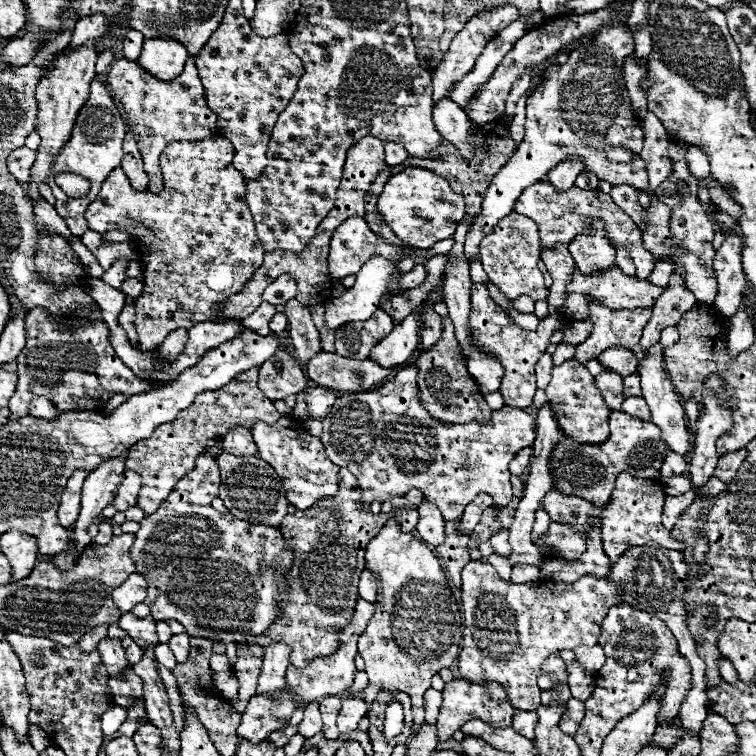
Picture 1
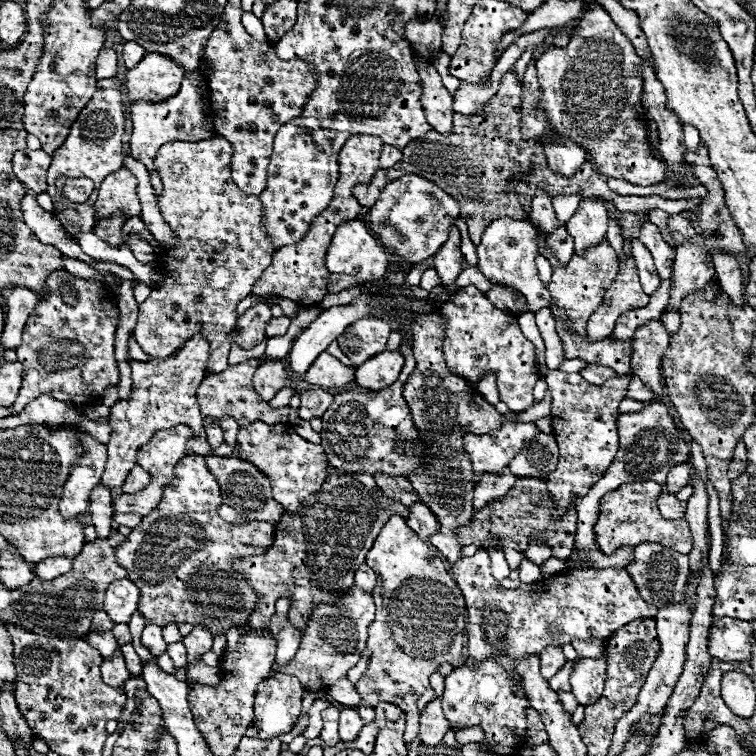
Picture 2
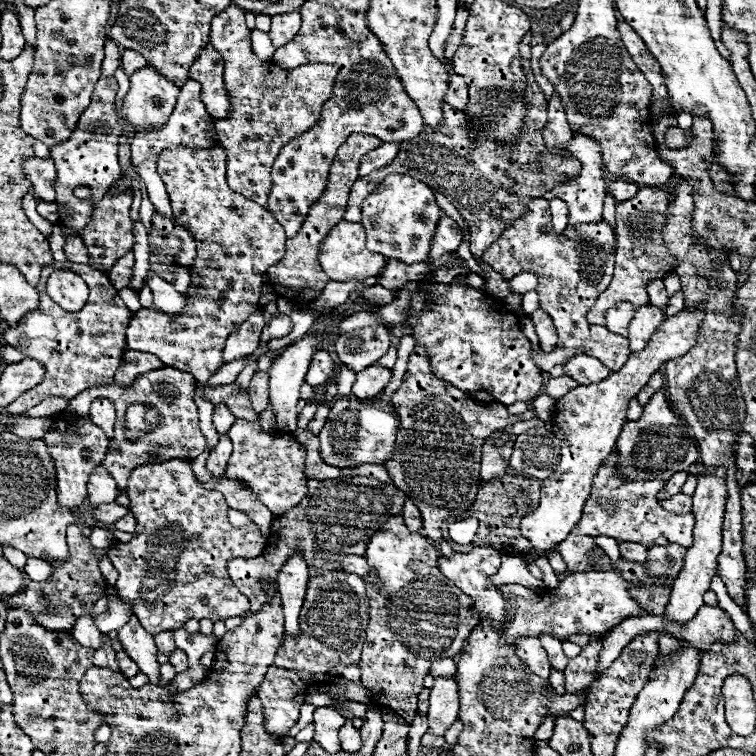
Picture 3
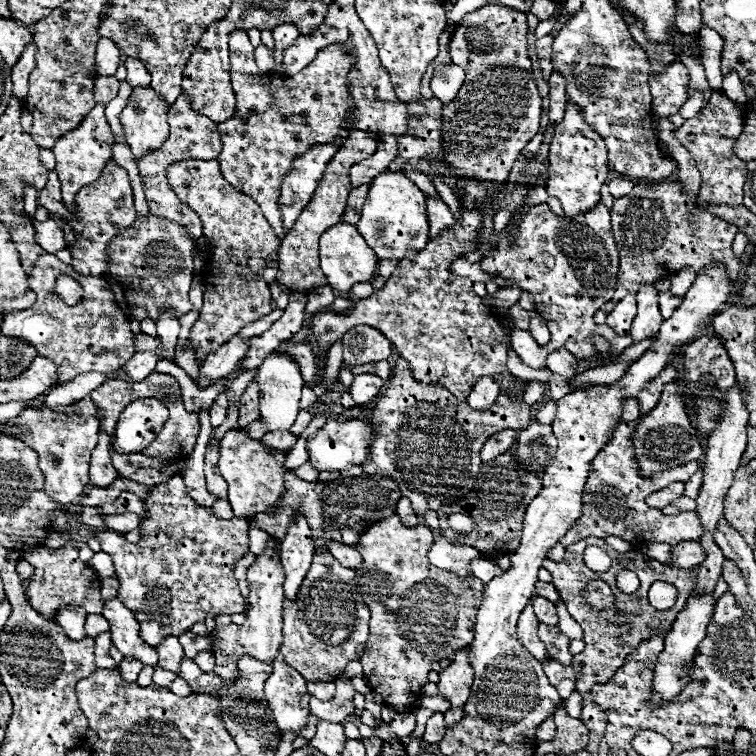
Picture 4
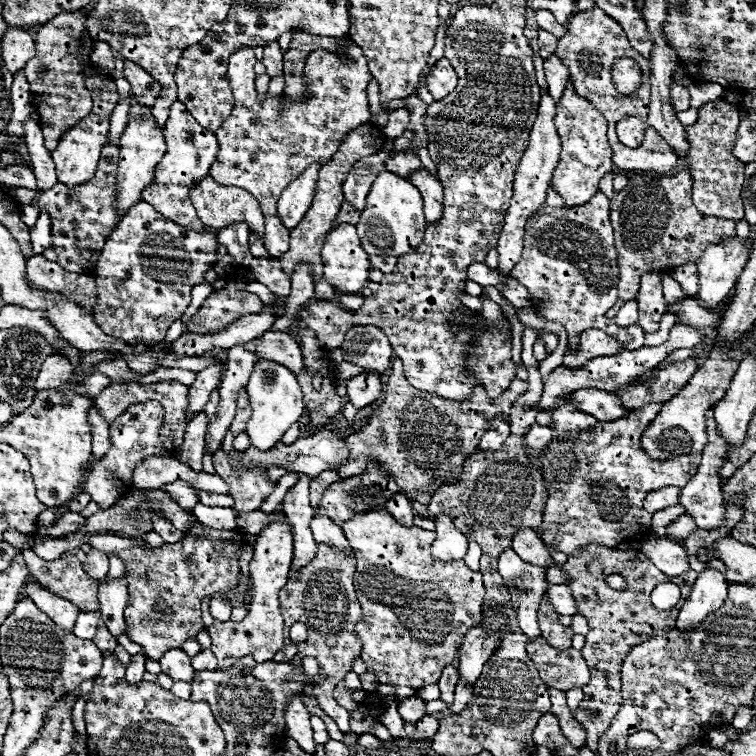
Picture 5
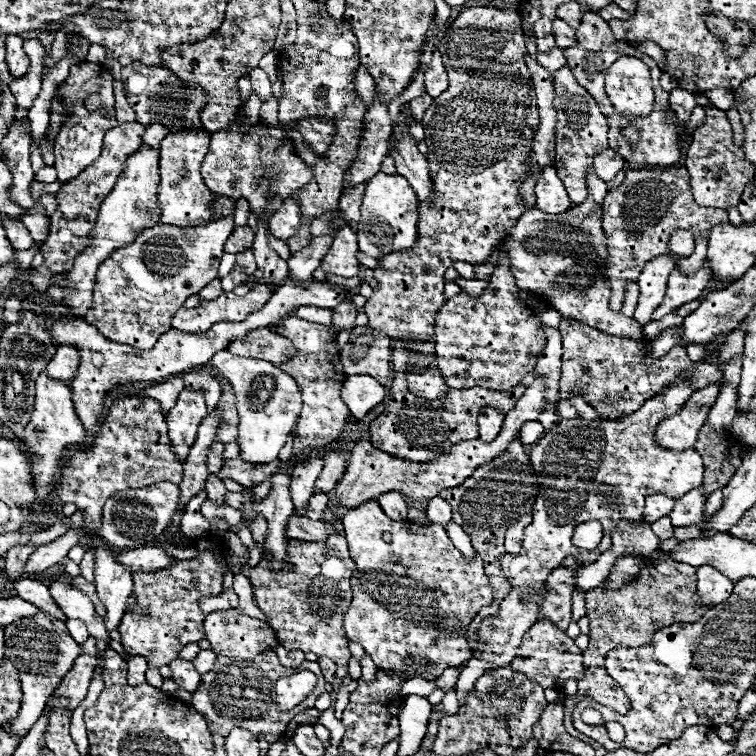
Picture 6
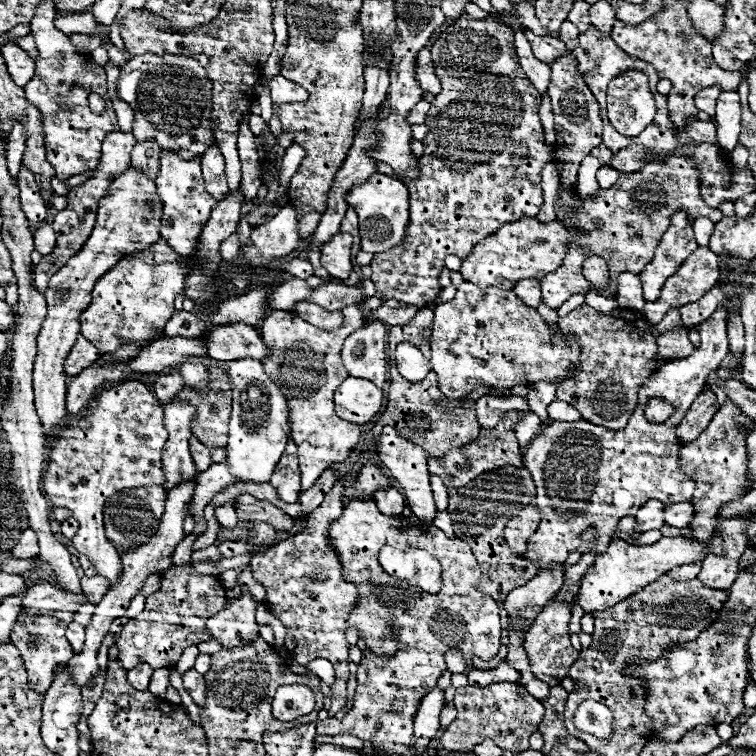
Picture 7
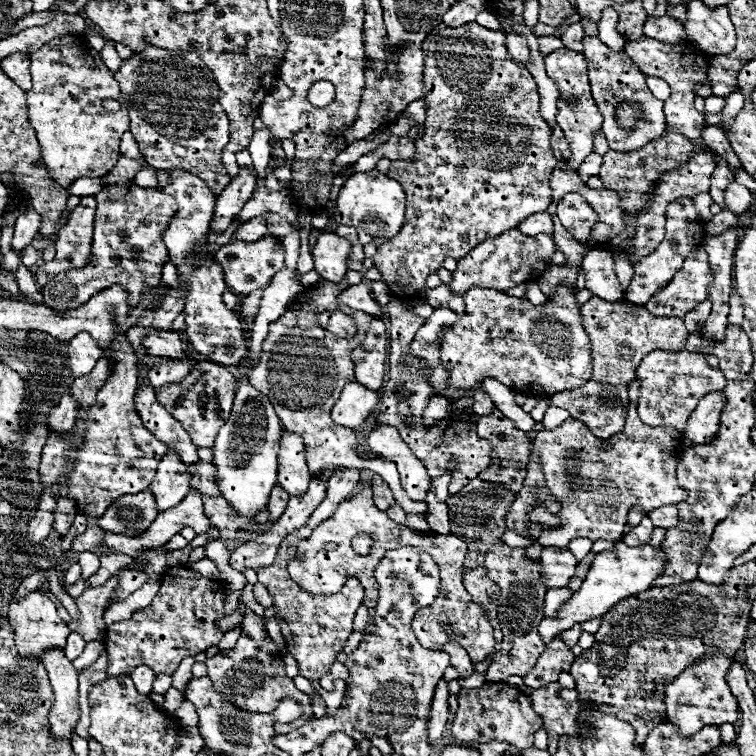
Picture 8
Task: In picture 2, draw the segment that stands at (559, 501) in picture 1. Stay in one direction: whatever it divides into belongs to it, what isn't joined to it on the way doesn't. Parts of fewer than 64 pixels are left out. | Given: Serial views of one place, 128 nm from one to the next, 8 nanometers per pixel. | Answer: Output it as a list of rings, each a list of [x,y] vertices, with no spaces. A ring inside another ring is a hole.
[[[518,478],[504,498],[488,502],[484,508],[480,508],[478,512],[472,514],[470,526],[462,528],[458,532],[458,542],[462,546],[474,544],[474,546],[486,548],[486,550],[514,548],[516,552],[524,552],[530,546],[530,538],[538,536],[538,532],[540,532],[544,536],[544,544],[550,546],[552,556],[556,556],[560,560],[566,560],[572,552],[572,546],[574,546],[576,510],[570,510],[568,514],[562,516],[562,520],[552,522],[550,506],[552,506],[552,498],[550,498],[542,480],[538,480],[538,478]]]

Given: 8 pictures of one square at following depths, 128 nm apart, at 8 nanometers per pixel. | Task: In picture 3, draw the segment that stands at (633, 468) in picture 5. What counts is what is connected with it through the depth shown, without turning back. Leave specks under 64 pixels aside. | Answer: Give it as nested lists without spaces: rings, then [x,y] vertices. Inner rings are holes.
[[[616,448],[610,458],[602,464],[602,470],[594,476],[594,484],[590,490],[590,498],[586,500],[584,514],[578,526],[562,540],[556,550],[566,560],[572,570],[590,570],[590,560],[586,552],[596,546],[596,536],[606,534],[616,538],[618,542],[638,542],[644,546],[668,546],[672,542],[690,548],[692,546],[692,528],[695,525],[694,514],[670,514],[662,506],[658,506],[656,494],[662,490],[666,482],[662,480],[626,480],[618,472],[618,456]]]

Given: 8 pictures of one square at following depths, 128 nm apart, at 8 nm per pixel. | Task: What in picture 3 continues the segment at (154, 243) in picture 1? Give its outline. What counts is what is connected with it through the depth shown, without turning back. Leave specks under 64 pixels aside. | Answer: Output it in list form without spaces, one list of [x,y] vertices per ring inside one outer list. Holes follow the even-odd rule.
[[[176,146],[162,150],[158,158],[158,174],[162,176],[174,216],[190,226],[190,234],[196,240],[196,260],[190,266],[190,288],[186,292],[186,306],[184,314],[178,316],[176,322],[170,320],[168,314],[152,310],[140,310],[128,324],[128,348],[138,352],[148,352],[158,356],[166,366],[174,366],[176,370],[190,372],[198,382],[206,382],[222,364],[222,350],[226,338],[238,330],[242,322],[254,310],[262,310],[260,296],[262,296],[262,276],[266,270],[282,260],[286,234],[282,226],[274,220],[274,216],[258,206],[256,202],[236,194],[226,184],[226,152],[222,146],[214,148],[186,148]]]

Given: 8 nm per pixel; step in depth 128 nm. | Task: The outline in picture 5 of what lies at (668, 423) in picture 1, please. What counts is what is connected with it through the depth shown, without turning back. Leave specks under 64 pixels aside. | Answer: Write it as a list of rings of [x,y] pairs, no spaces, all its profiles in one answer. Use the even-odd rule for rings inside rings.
[[[664,272],[642,274],[642,280],[640,280],[640,292],[636,300],[640,308],[638,324],[644,328],[644,332],[658,330],[660,316],[666,312],[666,302],[662,296],[662,276]]]

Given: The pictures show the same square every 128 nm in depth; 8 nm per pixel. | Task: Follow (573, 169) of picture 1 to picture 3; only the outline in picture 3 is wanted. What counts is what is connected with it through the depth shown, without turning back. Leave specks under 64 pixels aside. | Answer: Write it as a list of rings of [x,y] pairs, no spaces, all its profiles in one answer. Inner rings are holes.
[[[558,92],[552,94],[550,102],[548,102],[548,124],[542,132],[546,148],[554,154],[554,150],[566,142],[572,140],[570,136],[570,126],[566,122],[566,114],[564,114],[564,106],[558,98]]]

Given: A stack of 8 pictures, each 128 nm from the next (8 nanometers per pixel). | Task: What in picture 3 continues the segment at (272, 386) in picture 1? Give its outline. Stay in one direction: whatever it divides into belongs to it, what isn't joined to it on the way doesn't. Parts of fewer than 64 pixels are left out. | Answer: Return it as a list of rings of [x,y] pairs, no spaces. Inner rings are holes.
[[[256,372],[252,376],[248,396],[250,396],[252,408],[256,414],[260,414],[268,408],[268,374],[266,372]]]

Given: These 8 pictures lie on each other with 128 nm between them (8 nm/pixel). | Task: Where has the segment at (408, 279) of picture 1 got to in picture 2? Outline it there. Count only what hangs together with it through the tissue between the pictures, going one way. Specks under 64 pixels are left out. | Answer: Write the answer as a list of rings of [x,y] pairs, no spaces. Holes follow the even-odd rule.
[[[434,268],[424,270],[424,274],[422,274],[422,282],[420,282],[420,288],[424,288],[424,290],[432,290],[434,286],[440,286],[440,284],[442,284],[442,280],[440,280],[440,276],[438,276],[438,272],[436,272]]]

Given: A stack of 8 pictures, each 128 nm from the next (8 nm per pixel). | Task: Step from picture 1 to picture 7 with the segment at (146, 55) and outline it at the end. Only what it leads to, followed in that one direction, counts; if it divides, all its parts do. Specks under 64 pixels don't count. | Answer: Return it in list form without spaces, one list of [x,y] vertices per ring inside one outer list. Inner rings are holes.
[[[128,168],[124,174],[120,174],[116,180],[112,180],[112,184],[108,186],[104,198],[98,204],[98,218],[96,218],[96,226],[88,238],[88,242],[82,246],[82,250],[70,258],[66,262],[64,268],[60,268],[52,278],[50,284],[44,292],[44,298],[48,302],[48,316],[42,324],[42,330],[38,334],[38,356],[34,362],[34,394],[36,394],[36,412],[42,420],[44,432],[46,436],[50,436],[50,432],[58,430],[64,426],[68,412],[66,412],[66,374],[64,374],[64,360],[66,354],[72,350],[80,328],[78,328],[78,318],[80,314],[86,310],[86,306],[90,304],[90,296],[92,296],[92,288],[96,286],[96,282],[102,278],[102,274],[106,274],[106,270],[110,270],[110,266],[116,266],[118,260],[122,260],[122,256],[126,254],[136,254],[138,250],[146,250],[146,246],[152,246],[154,242],[160,240],[160,220],[162,220],[162,200],[156,194],[156,186],[152,180],[148,180],[138,168]]]

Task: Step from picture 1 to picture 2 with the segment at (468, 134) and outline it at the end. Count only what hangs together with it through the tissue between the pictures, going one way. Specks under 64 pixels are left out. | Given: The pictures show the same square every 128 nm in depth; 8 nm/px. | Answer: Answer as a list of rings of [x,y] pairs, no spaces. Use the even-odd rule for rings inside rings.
[[[414,54],[414,60],[416,60],[416,66],[418,66],[418,82],[422,86],[422,108],[424,108],[424,114],[426,114],[426,120],[428,124],[448,136],[452,132],[452,94],[444,88],[442,80],[440,80],[440,74],[436,72],[436,68],[420,58],[418,54]]]

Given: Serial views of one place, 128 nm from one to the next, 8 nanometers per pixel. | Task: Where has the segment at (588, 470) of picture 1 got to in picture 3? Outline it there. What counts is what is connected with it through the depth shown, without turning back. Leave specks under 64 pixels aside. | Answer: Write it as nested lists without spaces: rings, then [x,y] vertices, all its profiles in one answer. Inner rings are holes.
[[[664,392],[652,396],[652,400],[644,406],[642,418],[636,422],[626,422],[620,438],[616,442],[618,448],[618,472],[620,476],[628,480],[666,480],[670,474],[676,474],[678,470],[688,470],[692,464],[698,462],[700,454],[696,450],[694,438],[688,434],[688,430],[680,428],[652,428],[652,426],[678,426],[680,420],[672,412]],[[625,542],[619,544],[620,556],[633,562],[644,562],[647,556],[647,547],[634,543]]]

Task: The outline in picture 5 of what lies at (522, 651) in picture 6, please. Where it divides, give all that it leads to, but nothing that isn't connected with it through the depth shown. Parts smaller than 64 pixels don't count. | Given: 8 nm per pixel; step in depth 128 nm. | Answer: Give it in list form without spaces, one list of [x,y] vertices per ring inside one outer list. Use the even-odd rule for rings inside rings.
[[[542,636],[528,640],[526,644],[530,660],[548,688],[568,692],[570,688],[582,688],[586,682],[590,682],[590,670],[584,658],[580,658],[578,650],[554,650]]]

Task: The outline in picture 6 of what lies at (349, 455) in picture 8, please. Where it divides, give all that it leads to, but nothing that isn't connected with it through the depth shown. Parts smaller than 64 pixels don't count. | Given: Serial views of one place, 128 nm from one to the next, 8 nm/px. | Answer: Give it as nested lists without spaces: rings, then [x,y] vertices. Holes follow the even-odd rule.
[[[346,300],[334,308],[332,328],[314,326],[312,322],[306,322],[302,318],[298,318],[296,314],[286,316],[274,324],[274,330],[278,334],[282,334],[284,338],[290,338],[290,342],[294,342],[294,348],[296,348],[296,354],[290,362],[282,362],[276,366],[282,372],[290,374],[298,382],[298,388],[302,394],[302,410],[300,410],[296,432],[294,432],[294,460],[296,460],[296,464],[294,464],[292,484],[290,484],[290,494],[292,494],[292,502],[298,510],[298,516],[304,516],[304,506],[308,504],[312,490],[314,490],[314,482],[316,482],[316,478],[324,466],[326,448],[334,440],[340,438],[346,424],[350,422],[350,414],[340,400],[340,386],[346,380],[346,374],[344,374],[342,364],[340,364],[338,334],[342,330],[354,328],[354,320],[356,320],[358,313],[359,310],[356,306]]]

